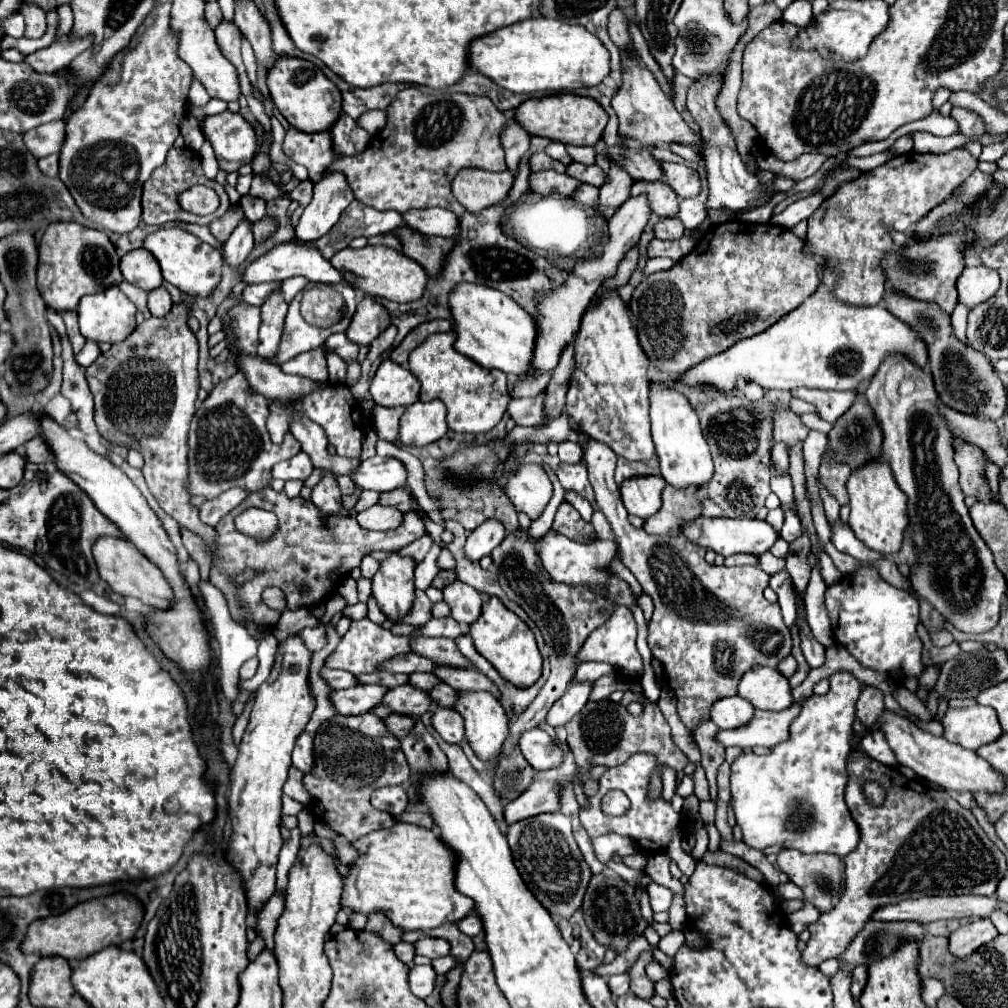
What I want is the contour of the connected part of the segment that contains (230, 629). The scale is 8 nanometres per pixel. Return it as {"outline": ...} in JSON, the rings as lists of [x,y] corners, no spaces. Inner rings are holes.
{"outline":[[[200,581],[200,591],[204,597],[204,603],[208,607],[208,613],[212,617],[212,627],[214,627],[214,639],[218,643],[218,653],[220,653],[220,683],[222,683],[222,691],[226,695],[228,701],[238,701],[238,693],[240,693],[240,677],[238,671],[242,667],[244,661],[256,657],[256,641],[252,641],[248,637],[248,631],[242,629],[242,625],[238,625],[232,617],[230,617],[230,609],[226,605],[226,597],[222,597],[222,591],[216,589],[212,583],[202,583]]]}

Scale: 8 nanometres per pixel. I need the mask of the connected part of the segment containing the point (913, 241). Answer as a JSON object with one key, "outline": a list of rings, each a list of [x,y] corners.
{"outline":[[[972,225],[952,235],[910,237],[904,247],[888,251],[880,261],[882,273],[886,277],[886,289],[902,293],[916,301],[936,303],[944,313],[950,315],[956,307],[956,279],[966,267],[966,249],[974,245],[974,241],[978,241],[978,235]]]}

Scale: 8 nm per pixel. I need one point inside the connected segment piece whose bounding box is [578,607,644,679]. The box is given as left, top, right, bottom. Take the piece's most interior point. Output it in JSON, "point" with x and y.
{"point":[615,642]}

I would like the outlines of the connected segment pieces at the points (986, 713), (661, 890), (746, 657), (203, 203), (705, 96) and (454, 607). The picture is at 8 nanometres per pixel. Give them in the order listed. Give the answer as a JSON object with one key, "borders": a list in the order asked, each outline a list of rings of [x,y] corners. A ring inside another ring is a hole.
{"borders":[[[[982,705],[948,709],[942,719],[942,727],[948,741],[972,751],[1002,735],[1002,727],[994,709]]],[[[652,883],[652,885],[646,887],[646,891],[648,891],[648,897],[650,897],[650,903],[652,903],[654,911],[668,911],[668,907],[670,907],[670,889],[666,889],[658,883],[654,887],[654,883]]],[[[588,439],[584,447],[584,463],[588,465],[588,475],[590,483],[594,487],[594,495],[598,501],[600,511],[606,515],[612,533],[618,543],[618,557],[622,563],[634,573],[642,589],[652,597],[654,601],[654,615],[648,623],[648,645],[652,655],[662,663],[664,677],[668,687],[674,691],[674,697],[678,701],[678,715],[680,721],[690,729],[694,735],[694,729],[710,719],[710,705],[718,701],[718,697],[734,697],[738,695],[736,687],[738,681],[742,679],[742,673],[750,671],[756,665],[766,665],[770,669],[776,669],[782,659],[786,659],[792,651],[792,639],[790,631],[782,621],[780,605],[770,603],[764,599],[762,591],[768,587],[770,575],[764,573],[760,567],[716,567],[708,565],[704,561],[704,549],[692,545],[686,537],[658,537],[658,535],[648,535],[644,529],[636,529],[628,523],[628,511],[624,509],[620,501],[620,491],[618,485],[614,483],[614,467],[616,467],[618,455],[608,449],[606,443]],[[710,599],[714,603],[726,603],[732,607],[730,619],[720,623],[720,617],[710,617],[706,615]]],[[[192,185],[188,191],[182,191],[178,195],[178,203],[184,211],[190,211],[194,215],[210,215],[218,209],[218,195],[206,185]]],[[[716,75],[712,77],[700,77],[688,91],[688,109],[696,123],[700,125],[700,135],[704,139],[704,147],[700,149],[704,155],[704,165],[708,173],[708,183],[710,183],[710,195],[708,195],[708,209],[718,209],[718,207],[730,207],[734,211],[746,211],[746,209],[756,209],[760,205],[768,205],[772,201],[770,195],[764,193],[762,183],[754,173],[748,171],[744,161],[740,159],[736,151],[736,143],[730,135],[730,129],[726,127],[724,119],[716,111],[716,97],[718,97],[720,85]]],[[[454,581],[442,589],[444,601],[448,603],[452,617],[462,623],[470,625],[480,617],[482,609],[482,595],[462,581]]]]}

